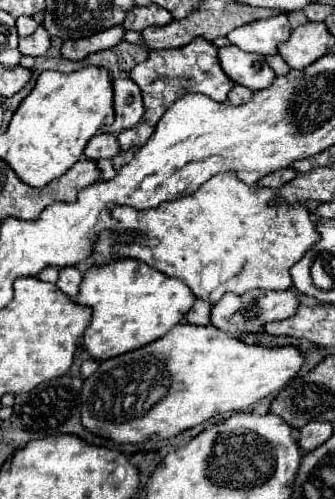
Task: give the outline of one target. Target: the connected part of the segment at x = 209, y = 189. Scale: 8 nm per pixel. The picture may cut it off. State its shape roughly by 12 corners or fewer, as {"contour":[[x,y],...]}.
{"contour":[[225,172],[115,206],[89,264],[135,258],[211,304],[291,288],[303,204]]}

